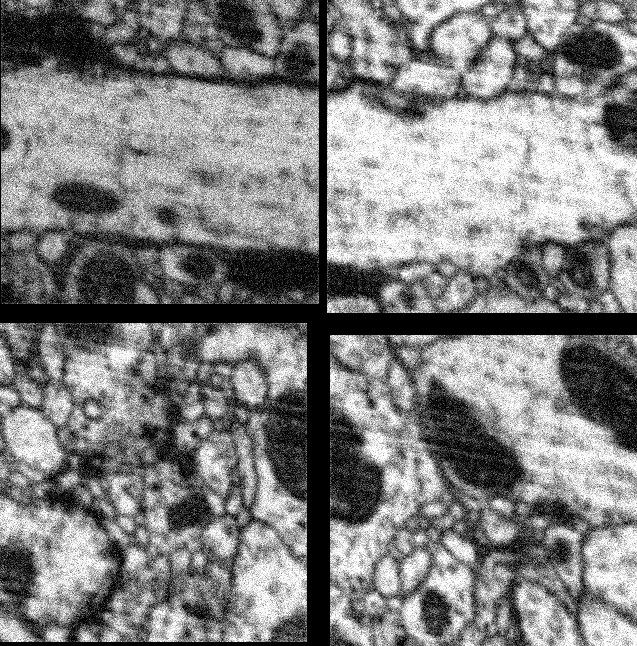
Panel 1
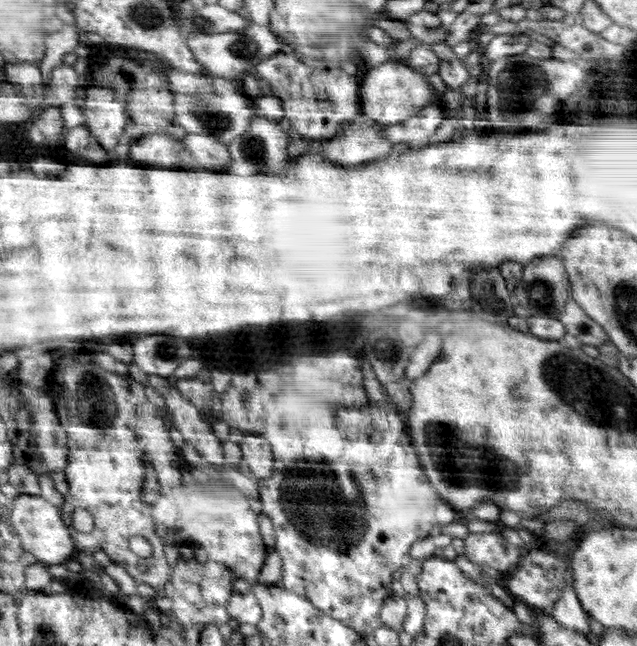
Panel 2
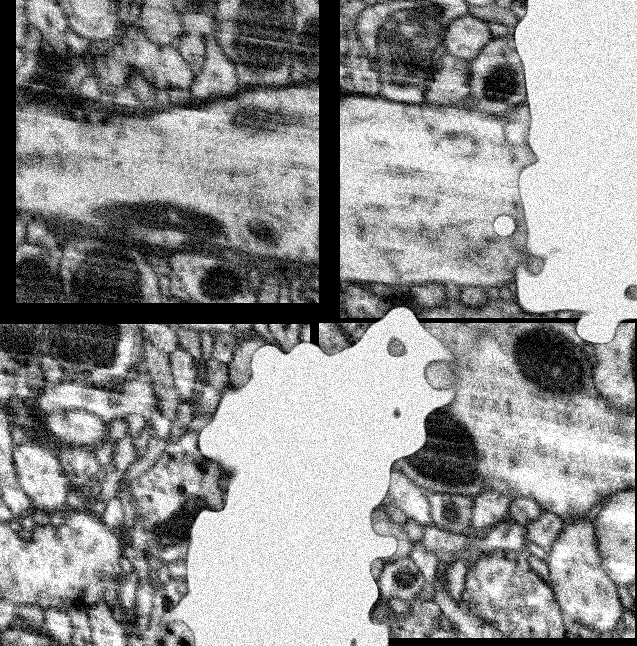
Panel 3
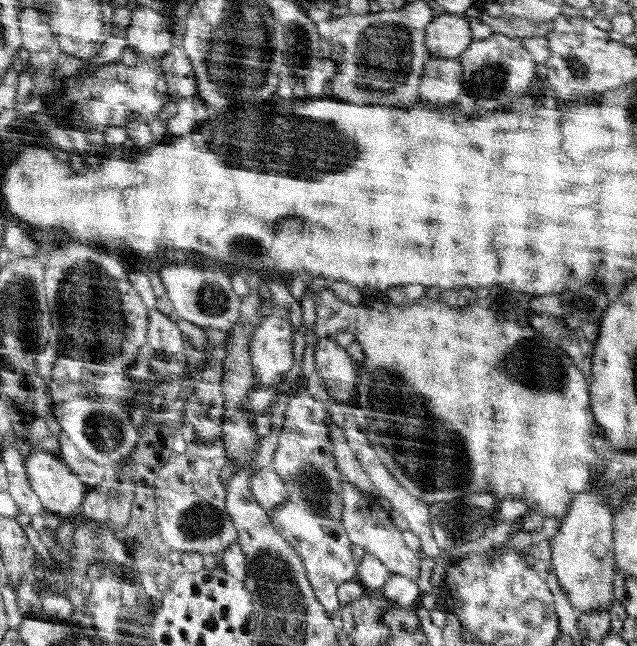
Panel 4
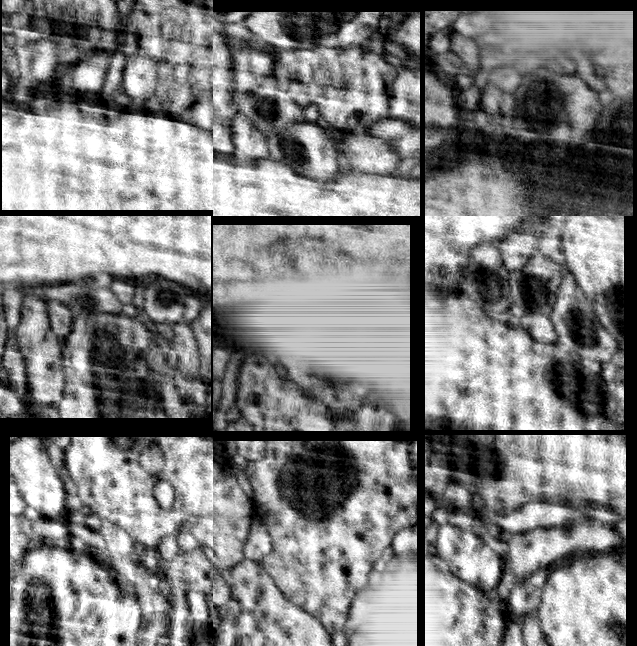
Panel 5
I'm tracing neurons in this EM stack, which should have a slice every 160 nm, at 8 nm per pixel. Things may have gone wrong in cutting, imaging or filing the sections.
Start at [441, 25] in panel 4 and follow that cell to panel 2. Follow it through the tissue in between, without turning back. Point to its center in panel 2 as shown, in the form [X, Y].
[393, 94]

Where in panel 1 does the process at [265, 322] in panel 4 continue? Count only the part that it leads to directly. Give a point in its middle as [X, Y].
[250, 383]

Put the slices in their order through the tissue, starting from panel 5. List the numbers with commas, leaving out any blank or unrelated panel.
5, 2, 1, 3, 4

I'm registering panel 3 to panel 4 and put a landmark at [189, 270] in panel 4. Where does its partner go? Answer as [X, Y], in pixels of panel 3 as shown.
[204, 249]

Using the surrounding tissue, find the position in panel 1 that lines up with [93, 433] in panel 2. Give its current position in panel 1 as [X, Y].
[91, 348]

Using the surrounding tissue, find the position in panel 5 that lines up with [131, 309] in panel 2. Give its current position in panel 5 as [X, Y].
[146, 251]

